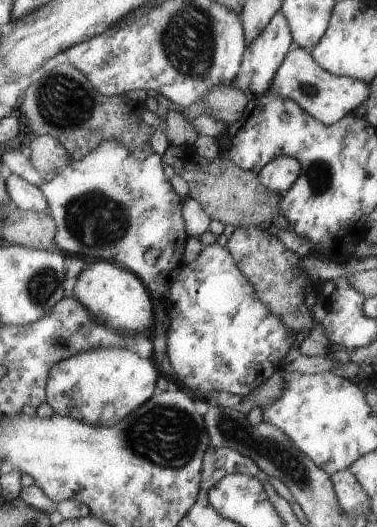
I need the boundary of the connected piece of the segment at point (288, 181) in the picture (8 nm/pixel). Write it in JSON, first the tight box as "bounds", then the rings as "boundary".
{"bounds":[257,156,300,193],"boundary":[[[289,156],[273,158],[257,173],[261,185],[277,193],[287,192],[300,179],[300,175],[300,162]]]}

